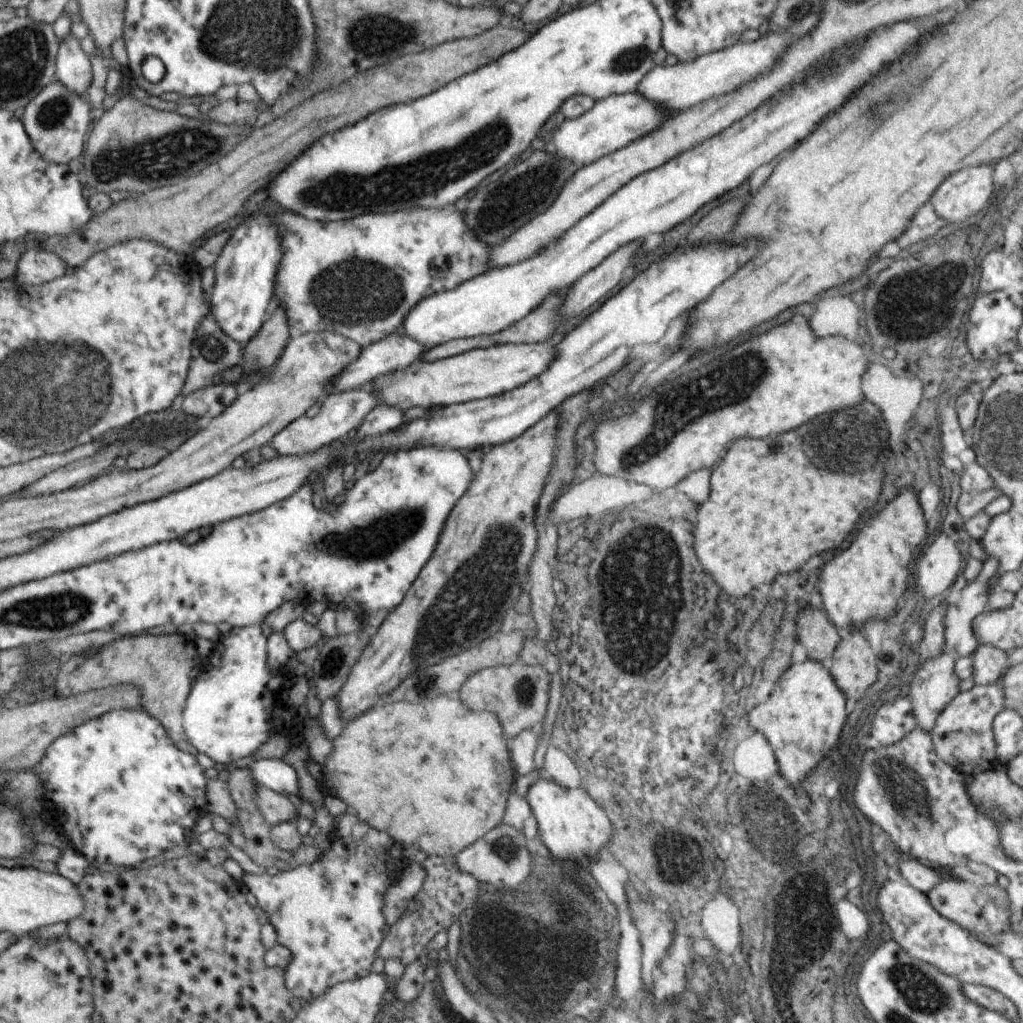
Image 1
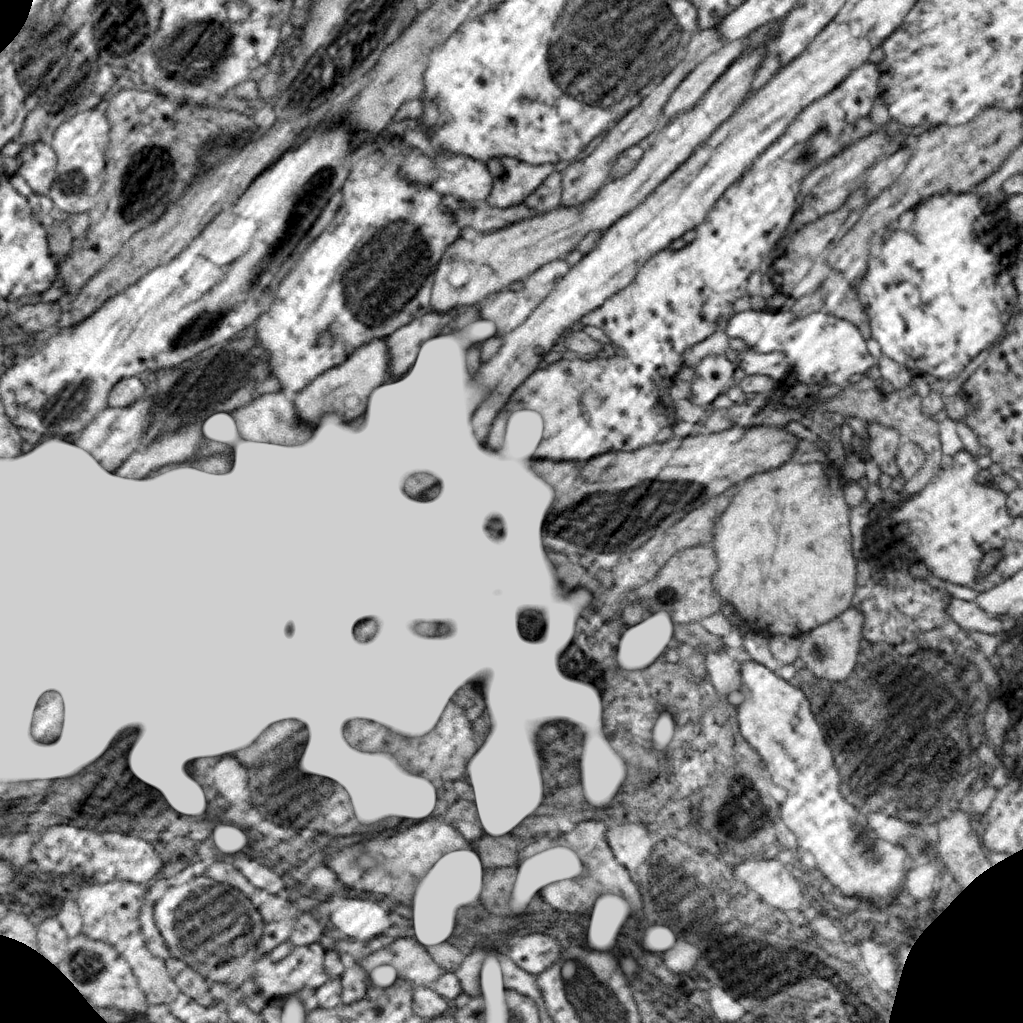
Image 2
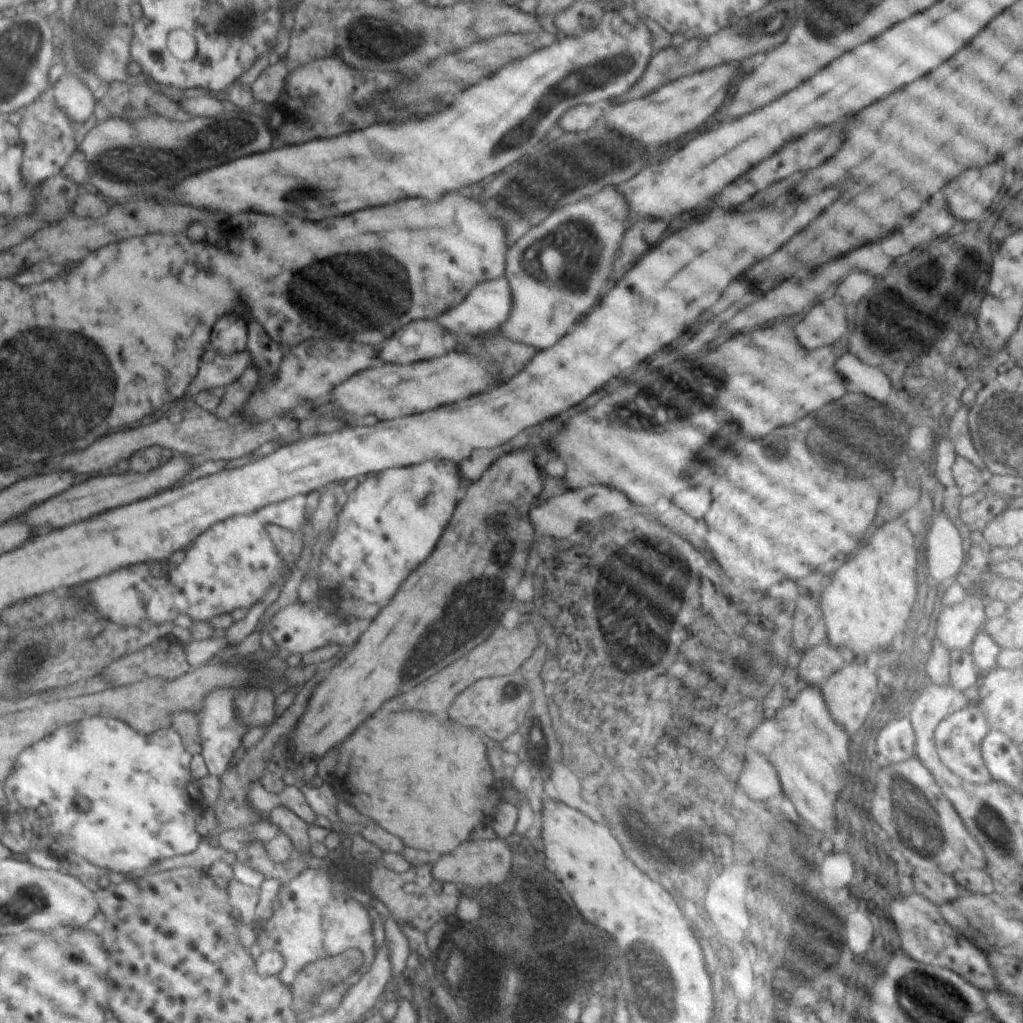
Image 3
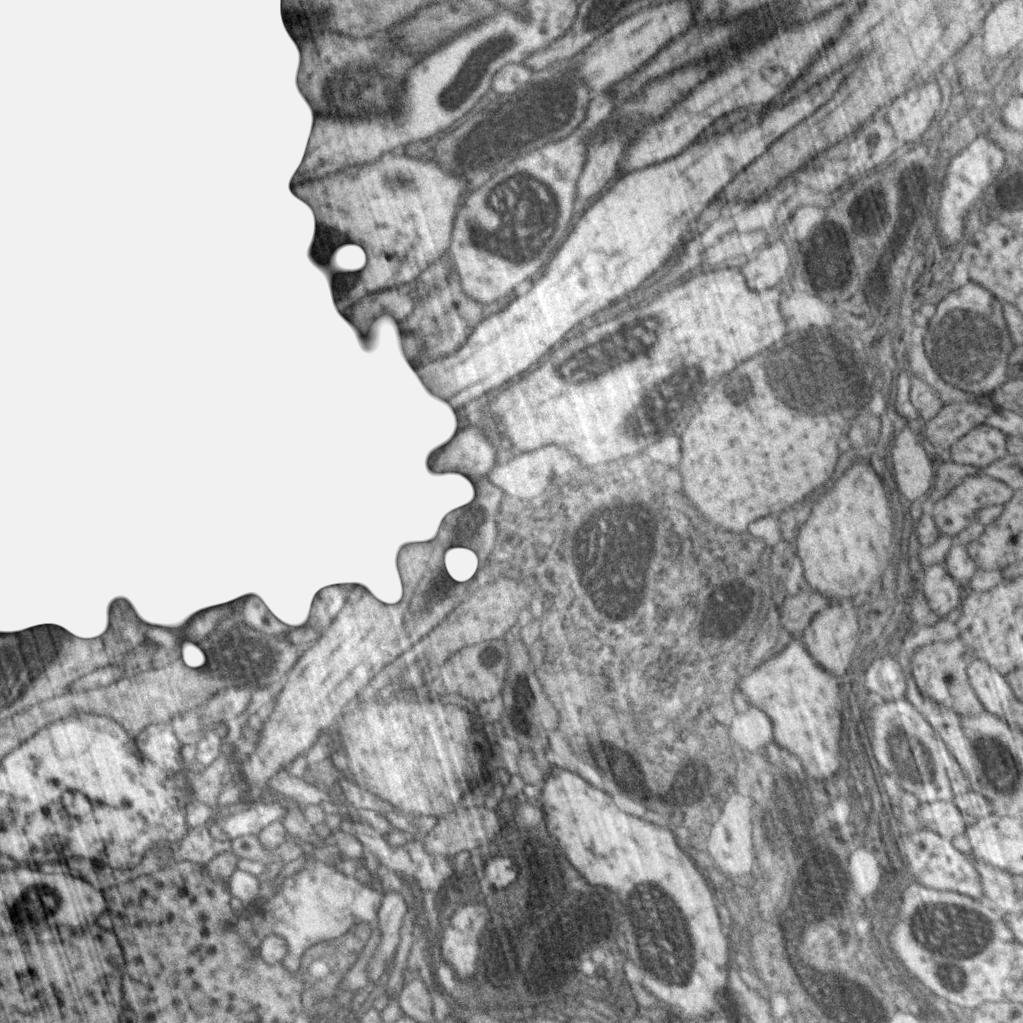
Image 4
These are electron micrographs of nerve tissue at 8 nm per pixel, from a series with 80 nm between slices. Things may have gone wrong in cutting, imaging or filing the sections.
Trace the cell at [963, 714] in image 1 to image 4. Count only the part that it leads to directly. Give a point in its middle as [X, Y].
[940, 669]

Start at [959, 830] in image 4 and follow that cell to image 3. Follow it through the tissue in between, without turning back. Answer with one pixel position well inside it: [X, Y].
[941, 890]

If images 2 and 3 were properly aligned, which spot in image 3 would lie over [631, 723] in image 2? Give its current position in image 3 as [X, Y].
[646, 714]

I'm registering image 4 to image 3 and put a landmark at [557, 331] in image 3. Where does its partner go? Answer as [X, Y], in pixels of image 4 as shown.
[509, 290]

